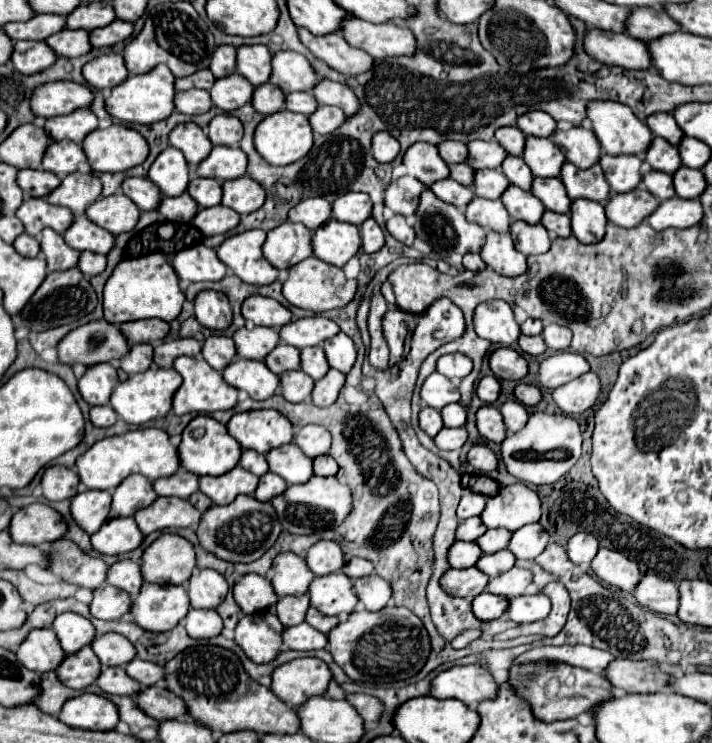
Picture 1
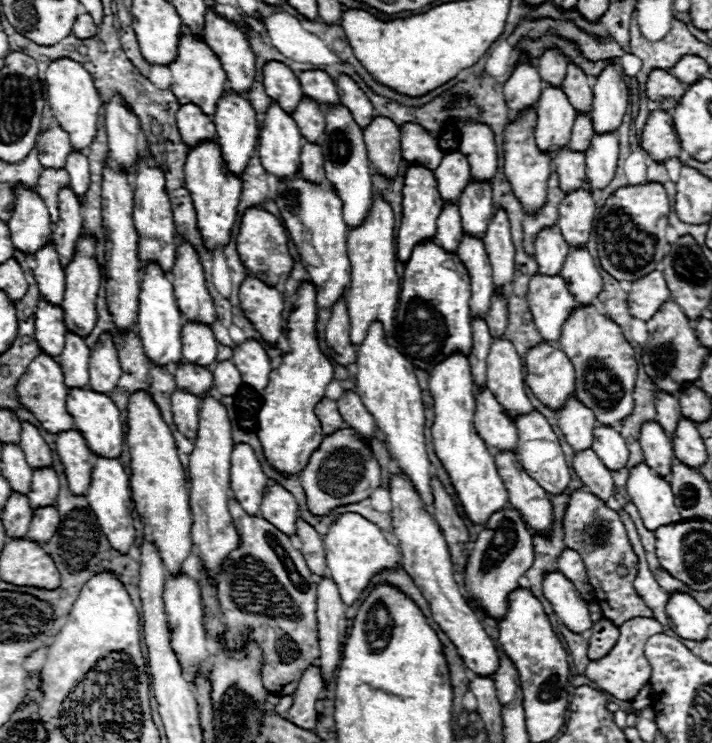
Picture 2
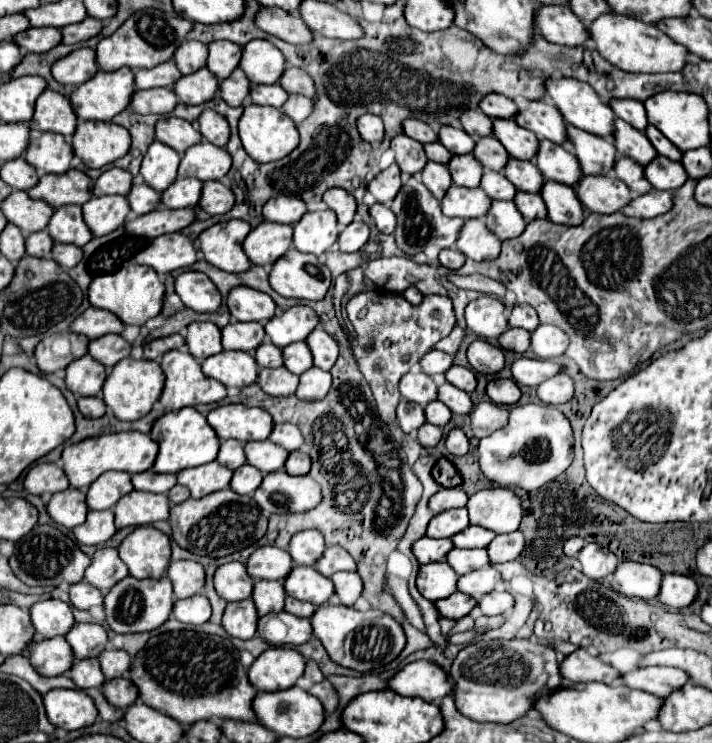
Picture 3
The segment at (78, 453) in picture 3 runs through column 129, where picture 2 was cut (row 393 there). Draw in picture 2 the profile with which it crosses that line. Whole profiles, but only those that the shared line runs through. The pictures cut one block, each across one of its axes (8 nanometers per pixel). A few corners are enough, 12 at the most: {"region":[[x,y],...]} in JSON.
{"region":[[470,362],[430,370],[432,438],[474,524],[508,506],[474,426]]}

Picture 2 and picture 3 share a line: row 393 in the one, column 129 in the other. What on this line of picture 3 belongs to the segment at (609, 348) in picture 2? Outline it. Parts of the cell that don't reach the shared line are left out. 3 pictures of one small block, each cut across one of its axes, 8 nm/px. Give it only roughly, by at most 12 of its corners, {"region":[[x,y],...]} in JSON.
{"region":[[120,580],[104,596],[116,634],[162,626],[172,610],[172,584]]}

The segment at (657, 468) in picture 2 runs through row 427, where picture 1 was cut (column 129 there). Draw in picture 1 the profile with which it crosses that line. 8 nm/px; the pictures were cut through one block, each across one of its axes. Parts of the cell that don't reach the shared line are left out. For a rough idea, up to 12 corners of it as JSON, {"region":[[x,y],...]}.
{"region":[[98,634],[90,646],[102,666],[128,664],[136,654],[122,634]]}

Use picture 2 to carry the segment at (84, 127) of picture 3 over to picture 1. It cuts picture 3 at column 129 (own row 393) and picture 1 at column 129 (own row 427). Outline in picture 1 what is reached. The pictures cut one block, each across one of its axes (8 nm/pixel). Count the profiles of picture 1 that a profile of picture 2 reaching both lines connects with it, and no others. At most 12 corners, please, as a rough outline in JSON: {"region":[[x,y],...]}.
{"region":[[124,124],[92,130],[82,150],[94,172],[142,164],[146,140]]}

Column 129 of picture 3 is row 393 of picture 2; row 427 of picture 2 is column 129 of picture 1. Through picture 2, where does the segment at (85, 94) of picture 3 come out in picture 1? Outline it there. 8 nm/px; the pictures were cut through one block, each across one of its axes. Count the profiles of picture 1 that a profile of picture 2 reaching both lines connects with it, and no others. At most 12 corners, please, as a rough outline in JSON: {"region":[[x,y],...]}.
{"region":[[166,64],[128,76],[104,100],[112,118],[154,124],[174,110]]}

